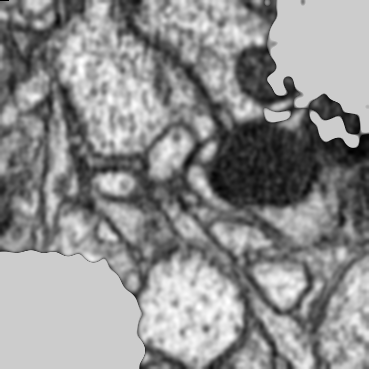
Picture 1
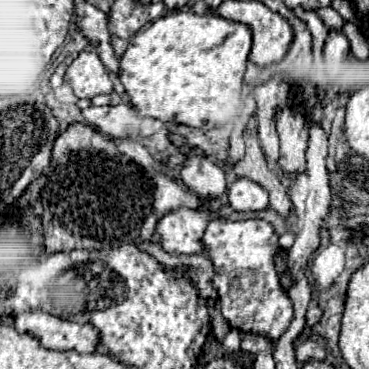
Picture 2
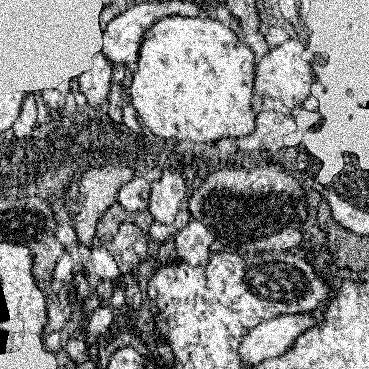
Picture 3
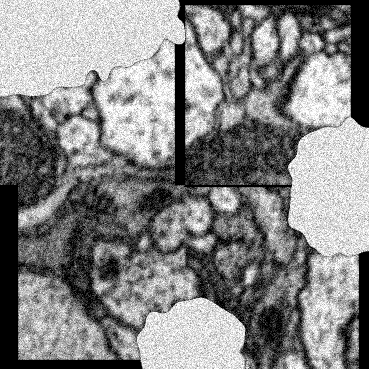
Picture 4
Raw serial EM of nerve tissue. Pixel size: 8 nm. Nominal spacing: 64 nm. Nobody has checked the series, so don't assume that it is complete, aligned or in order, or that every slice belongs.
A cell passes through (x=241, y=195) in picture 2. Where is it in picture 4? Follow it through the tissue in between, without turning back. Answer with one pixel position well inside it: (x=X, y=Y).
(x=224, y=199)

